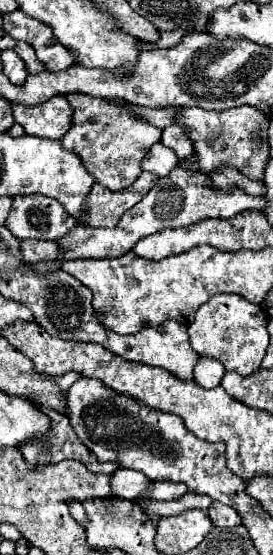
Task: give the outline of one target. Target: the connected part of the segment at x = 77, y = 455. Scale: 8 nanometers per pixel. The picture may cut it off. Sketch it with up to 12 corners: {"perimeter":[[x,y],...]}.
{"perimeter":[[49,408],[53,430],[19,450],[29,466],[79,460],[93,474],[119,466],[99,462],[73,432],[69,418]]}

